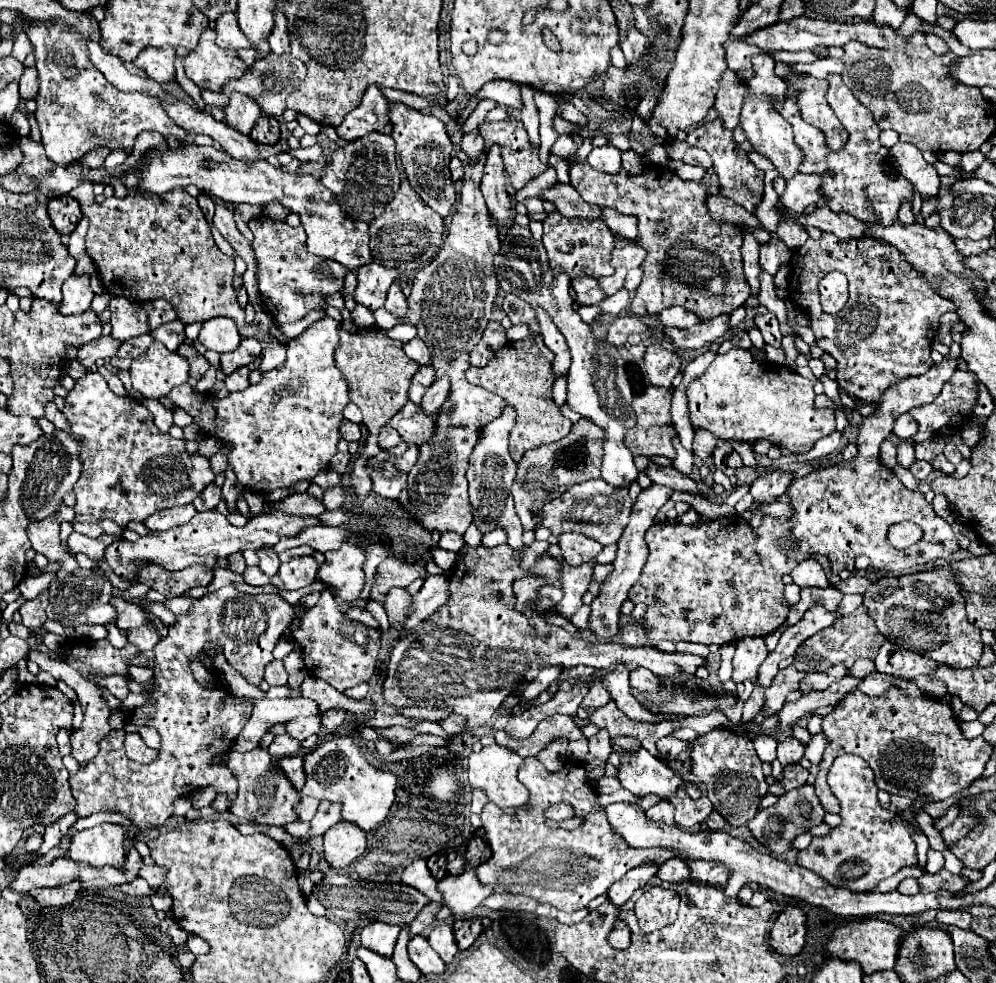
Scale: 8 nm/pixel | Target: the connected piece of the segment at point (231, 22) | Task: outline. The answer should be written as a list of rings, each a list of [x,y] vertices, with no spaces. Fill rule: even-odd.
[[[223,12],[217,20],[215,20],[215,32],[217,32],[217,44],[221,48],[249,48],[251,42],[247,40],[247,36],[243,36],[241,28],[237,26],[237,16],[233,12]]]

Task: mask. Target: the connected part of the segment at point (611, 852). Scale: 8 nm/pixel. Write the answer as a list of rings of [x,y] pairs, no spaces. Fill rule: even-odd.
[[[527,756],[523,760],[523,766],[519,768],[519,776],[521,776],[521,784],[529,790],[529,802],[519,806],[519,808],[499,808],[497,804],[487,802],[483,812],[481,812],[481,820],[483,820],[483,828],[487,832],[487,840],[489,846],[493,850],[493,856],[477,866],[477,876],[483,884],[491,884],[495,888],[495,892],[515,892],[515,894],[525,894],[535,898],[537,902],[547,902],[559,910],[577,910],[587,906],[593,898],[597,898],[599,894],[605,894],[607,888],[615,882],[621,880],[631,868],[643,864],[645,862],[655,862],[655,864],[663,864],[665,860],[673,858],[671,850],[661,850],[661,848],[631,848],[625,844],[625,840],[615,832],[615,828],[611,828],[611,824],[607,824],[607,814],[603,808],[597,806],[597,792],[593,790],[593,786],[587,780],[587,770],[583,764],[579,762],[565,762],[565,766],[557,772],[549,772],[539,758],[535,756]],[[557,802],[567,802],[573,804],[575,808],[575,816],[583,818],[585,822],[575,828],[575,830],[565,830],[565,828],[549,828],[545,824],[545,812],[551,804]]]

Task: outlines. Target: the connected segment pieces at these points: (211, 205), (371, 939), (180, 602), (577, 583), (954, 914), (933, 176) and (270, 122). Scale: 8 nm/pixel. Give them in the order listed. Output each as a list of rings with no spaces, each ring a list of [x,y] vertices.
[[[201,192],[201,194],[197,196],[197,202],[199,202],[199,206],[201,206],[201,210],[203,210],[205,218],[207,218],[207,222],[211,222],[211,218],[213,218],[213,210],[215,210],[215,202],[213,202],[213,198],[207,196],[205,192]]]
[[[371,922],[361,932],[361,946],[371,948],[371,950],[383,954],[383,956],[391,956],[399,932],[401,932],[401,926]]]
[[[167,598],[165,606],[175,615],[185,614],[191,606],[191,598]]]
[[[565,560],[561,564],[561,590],[563,590],[563,600],[553,606],[553,610],[561,612],[567,620],[581,608],[583,604],[583,594],[589,588],[591,576],[593,576],[593,564],[585,562],[581,566],[571,566]]]
[[[939,910],[935,920],[941,922],[941,924],[951,924],[951,926],[957,926],[957,928],[965,928],[965,930],[971,924],[971,916],[965,910]]]
[[[897,142],[889,150],[889,158],[897,172],[903,174],[919,190],[923,200],[935,198],[935,192],[939,192],[941,176],[937,174],[935,166],[923,158],[923,152],[919,148]]]
[[[261,116],[253,130],[251,130],[251,140],[259,144],[275,144],[279,140],[279,122],[277,118],[271,116]]]

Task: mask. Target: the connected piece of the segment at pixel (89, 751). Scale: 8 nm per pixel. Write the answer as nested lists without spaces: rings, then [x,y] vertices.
[[[31,652],[31,654],[29,654],[29,660],[33,660],[41,670],[49,672],[55,680],[65,682],[67,686],[71,686],[71,688],[77,692],[77,696],[79,696],[79,700],[81,700],[81,708],[83,708],[83,716],[85,716],[85,718],[83,718],[83,722],[81,722],[81,728],[75,730],[73,736],[71,736],[71,744],[73,744],[71,754],[77,758],[79,764],[85,764],[89,758],[93,758],[93,756],[97,754],[97,750],[99,750],[97,742],[99,742],[101,738],[105,738],[105,736],[111,732],[111,726],[109,726],[111,708],[109,708],[107,702],[103,700],[99,688],[97,688],[95,684],[87,682],[87,680],[85,680],[79,672],[75,672],[69,664],[65,664],[65,662],[61,662],[61,660],[53,660],[53,658],[49,658],[49,656],[41,654],[41,652]]]

